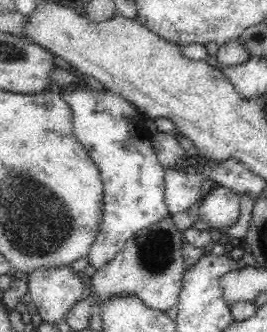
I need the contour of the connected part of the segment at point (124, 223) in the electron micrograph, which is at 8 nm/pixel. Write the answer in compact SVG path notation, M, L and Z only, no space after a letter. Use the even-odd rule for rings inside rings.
M68 84L59 94L67 106L71 107L74 135L90 153L90 157L99 168L104 184L101 230L87 254L88 264L98 271L125 248L126 242L137 231L149 228L171 216L165 200L166 168L159 162L158 153L154 151L154 145L150 141L151 133L145 128L147 118L134 107L134 104L131 104L130 100L105 87L103 91L92 90L88 85L81 84L78 89L71 89L73 88Z

